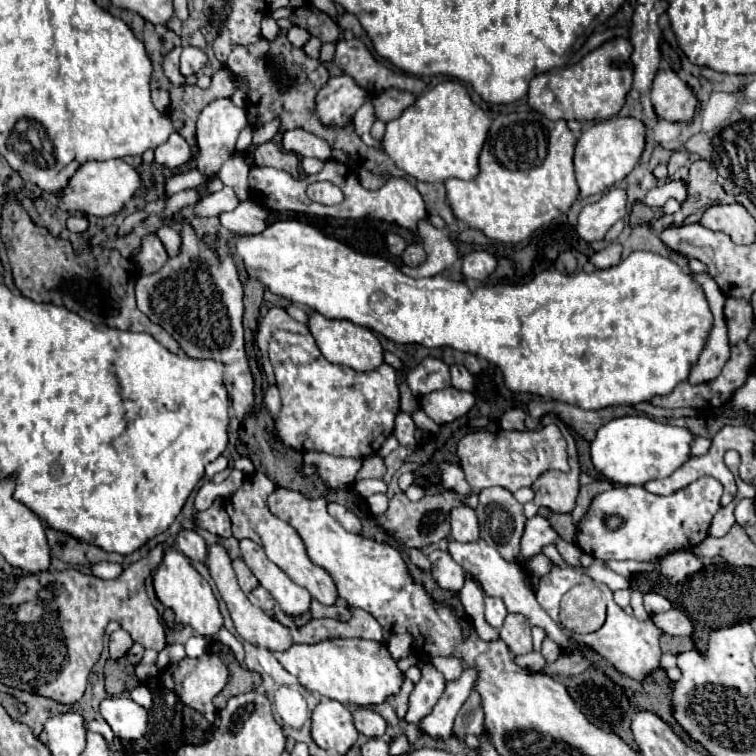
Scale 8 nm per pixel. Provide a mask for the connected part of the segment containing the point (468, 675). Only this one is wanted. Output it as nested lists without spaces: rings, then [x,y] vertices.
[[[464,669],[460,679],[448,681],[446,691],[438,699],[432,713],[420,721],[420,731],[432,739],[438,739],[438,741],[450,739],[454,717],[456,717],[458,709],[462,707],[462,703],[466,701],[466,697],[470,695],[474,681],[476,681],[474,669]]]

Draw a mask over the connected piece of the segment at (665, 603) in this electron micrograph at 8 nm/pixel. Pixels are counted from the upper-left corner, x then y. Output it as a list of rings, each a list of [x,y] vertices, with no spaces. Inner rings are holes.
[[[646,593],[644,595],[644,607],[650,615],[656,615],[656,613],[662,613],[662,611],[670,611],[672,603],[660,593]]]

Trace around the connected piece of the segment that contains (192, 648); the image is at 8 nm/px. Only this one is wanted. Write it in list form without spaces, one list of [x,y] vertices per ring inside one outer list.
[[[202,635],[190,637],[188,643],[186,643],[186,655],[188,655],[188,657],[200,657],[202,653],[208,651],[210,643],[212,643],[210,637],[202,637]]]

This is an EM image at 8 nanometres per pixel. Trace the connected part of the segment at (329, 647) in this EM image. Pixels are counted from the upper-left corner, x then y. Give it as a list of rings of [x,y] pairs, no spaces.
[[[360,637],[326,639],[312,645],[294,643],[286,651],[274,651],[274,657],[288,673],[298,677],[308,691],[318,691],[340,703],[354,703],[360,707],[378,705],[386,697],[398,693],[404,679],[384,643]]]

